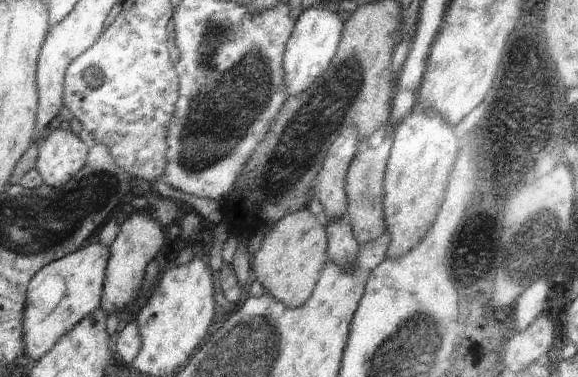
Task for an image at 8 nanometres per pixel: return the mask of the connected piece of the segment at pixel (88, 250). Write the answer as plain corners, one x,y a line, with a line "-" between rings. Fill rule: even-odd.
93,238
78,251
49,263
33,275
27,287
22,322
23,350
29,361
40,361
81,319
100,308
109,255
109,247

